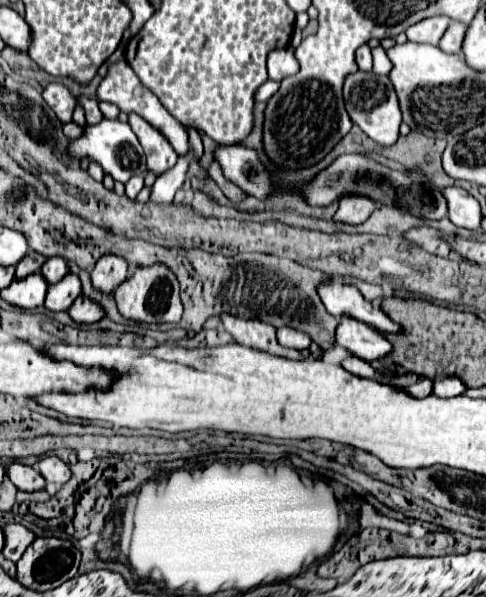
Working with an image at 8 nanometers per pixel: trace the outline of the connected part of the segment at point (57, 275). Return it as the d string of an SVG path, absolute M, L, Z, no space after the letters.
M51 257L51 259L47 259L47 261L43 263L43 267L41 267L41 275L43 275L43 279L47 281L47 285L53 285L53 283L61 281L67 273L69 273L67 261L61 259L61 257Z

